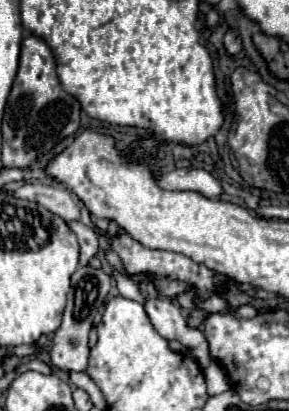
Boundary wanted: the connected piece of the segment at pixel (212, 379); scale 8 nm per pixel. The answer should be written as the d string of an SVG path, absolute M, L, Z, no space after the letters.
M214 359L208 363L208 367L204 367L204 375L206 375L210 395L218 395L218 393L224 393L230 389L228 375L226 375L224 367L220 363L216 363Z

